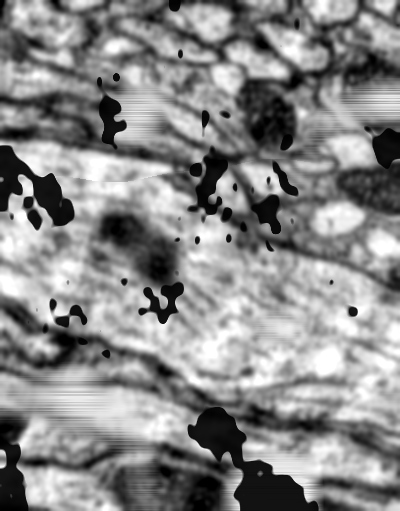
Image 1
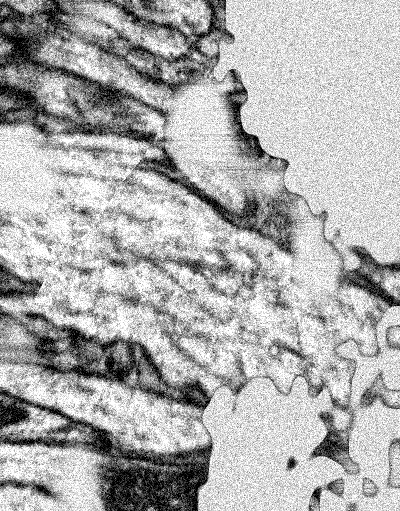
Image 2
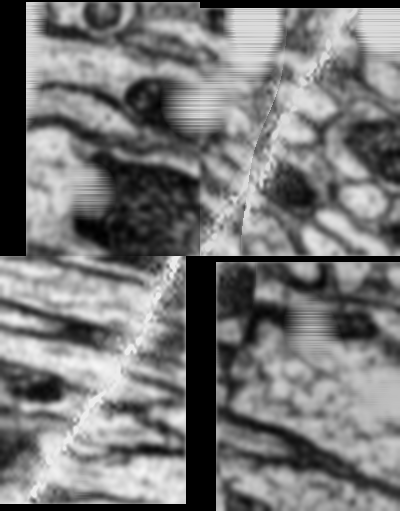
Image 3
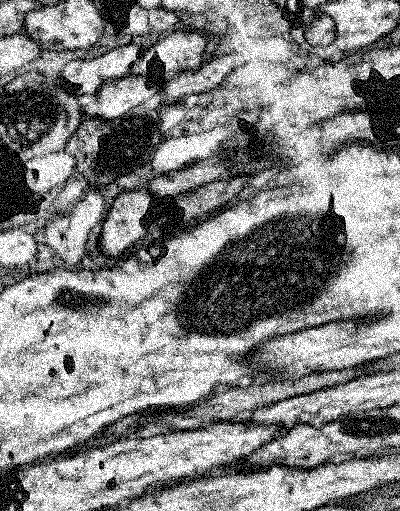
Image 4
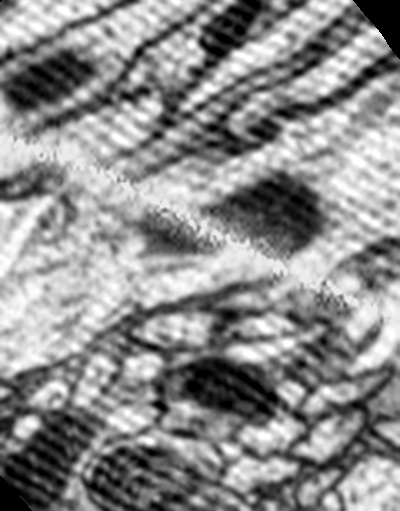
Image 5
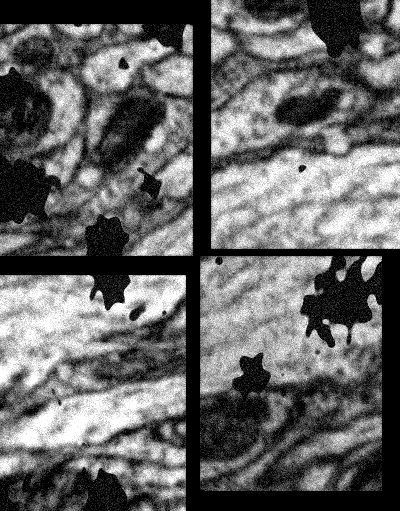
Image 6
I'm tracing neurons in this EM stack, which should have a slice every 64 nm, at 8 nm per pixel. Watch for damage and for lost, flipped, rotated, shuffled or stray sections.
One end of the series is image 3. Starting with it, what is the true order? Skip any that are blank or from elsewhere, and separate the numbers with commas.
3, 4, 5, 1, 2, 6

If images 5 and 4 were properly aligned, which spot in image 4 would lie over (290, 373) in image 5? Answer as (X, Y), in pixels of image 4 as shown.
(199, 115)

